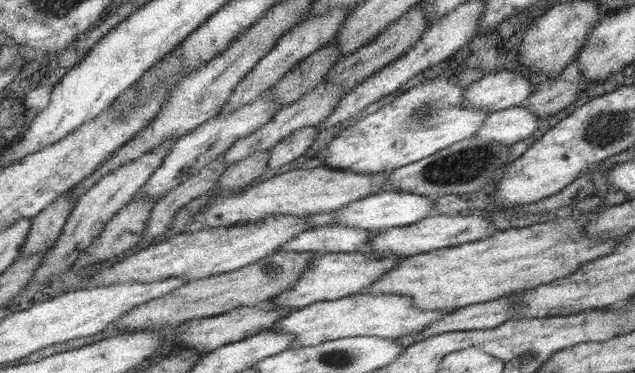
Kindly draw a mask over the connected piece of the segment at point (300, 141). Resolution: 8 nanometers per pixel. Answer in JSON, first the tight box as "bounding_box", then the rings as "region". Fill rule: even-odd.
{"bounding_box":[269,126,320,174],"region":[[[308,126],[297,130],[293,136],[285,138],[278,146],[275,146],[271,150],[269,174],[304,156],[310,150],[310,146],[316,142],[320,131],[318,126]]]}

